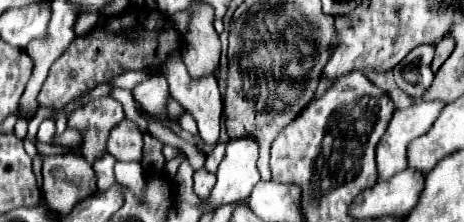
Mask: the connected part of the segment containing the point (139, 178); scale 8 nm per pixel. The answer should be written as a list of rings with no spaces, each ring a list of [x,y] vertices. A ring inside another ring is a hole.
[[[117,162],[115,178],[119,180],[119,184],[125,184],[127,188],[135,190],[135,194],[141,194],[145,187],[145,171],[139,162]]]

